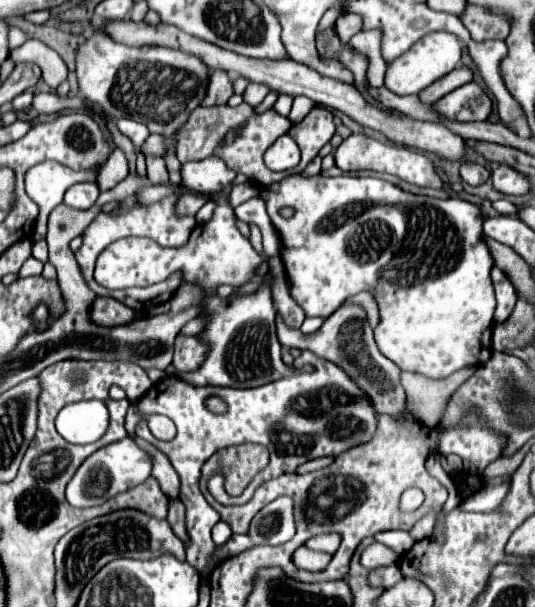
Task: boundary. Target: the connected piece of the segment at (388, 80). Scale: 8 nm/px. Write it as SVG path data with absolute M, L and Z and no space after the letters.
M429 33L421 37L409 51L387 65L385 73L385 87L397 95L417 95L433 81L441 79L449 71L453 71L461 61L461 43L455 35L449 33Z

